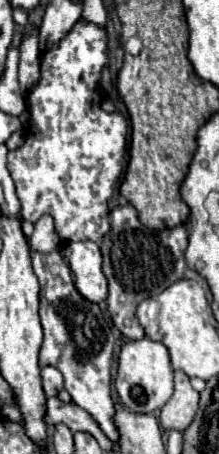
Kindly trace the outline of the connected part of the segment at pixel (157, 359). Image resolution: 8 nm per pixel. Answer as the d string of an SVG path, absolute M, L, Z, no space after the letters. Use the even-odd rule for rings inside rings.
M150 338L126 342L118 356L116 390L118 390L120 402L130 412L152 414L152 412L160 410L174 394L174 370L172 370L172 362L170 362L166 346L162 342L154 342Z

